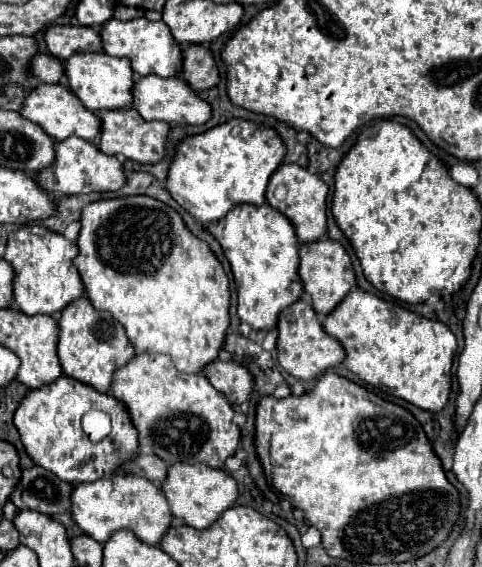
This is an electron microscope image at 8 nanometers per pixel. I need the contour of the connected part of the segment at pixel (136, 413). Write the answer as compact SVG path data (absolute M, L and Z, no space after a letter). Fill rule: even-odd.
M141 353L137 359L129 361L125 367L121 367L111 385L113 397L123 401L131 413L133 425L139 431L139 445L141 453L155 453L161 457L167 465L175 463L207 463L211 467L223 467L227 457L233 457L241 445L241 427L233 421L233 407L221 395L215 391L215 387L205 379L205 375L181 375L171 359L167 355L157 353Z

